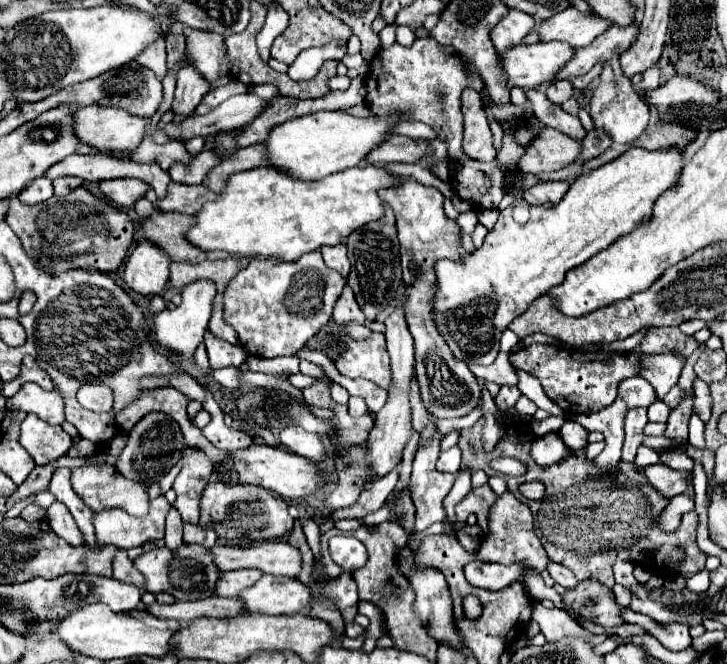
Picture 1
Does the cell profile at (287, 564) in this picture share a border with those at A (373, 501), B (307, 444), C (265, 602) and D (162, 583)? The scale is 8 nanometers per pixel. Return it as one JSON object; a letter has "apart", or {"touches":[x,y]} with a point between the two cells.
{"A":"apart","B":"apart","C":{"touches":[280,575]},"D":{"touches":[213,560]}}

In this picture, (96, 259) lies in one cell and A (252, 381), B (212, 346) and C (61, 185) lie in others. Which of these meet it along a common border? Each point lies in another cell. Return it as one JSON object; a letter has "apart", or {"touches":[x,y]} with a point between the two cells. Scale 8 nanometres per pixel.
{"A":"apart","B":"apart","C":{"touches":[69,192]}}

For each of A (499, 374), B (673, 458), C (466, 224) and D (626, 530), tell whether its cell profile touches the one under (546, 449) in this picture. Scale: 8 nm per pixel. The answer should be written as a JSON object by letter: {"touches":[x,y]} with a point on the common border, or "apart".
{"A":"apart","B":"apart","C":"apart","D":{"touches":[544,465]}}

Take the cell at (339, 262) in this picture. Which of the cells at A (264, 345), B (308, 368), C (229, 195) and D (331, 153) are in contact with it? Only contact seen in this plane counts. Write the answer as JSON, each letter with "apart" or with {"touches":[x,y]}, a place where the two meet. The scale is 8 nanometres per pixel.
{"A":{"touches":[329,266]},"B":"apart","C":{"touches":[331,245]},"D":"apart"}

